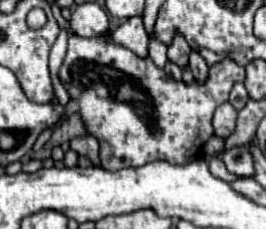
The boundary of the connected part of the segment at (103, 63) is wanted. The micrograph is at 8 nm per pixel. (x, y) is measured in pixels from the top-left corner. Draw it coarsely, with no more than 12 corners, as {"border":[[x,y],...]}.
{"border":[[107,31],[59,79],[101,167],[195,161],[245,67],[175,81]]}

